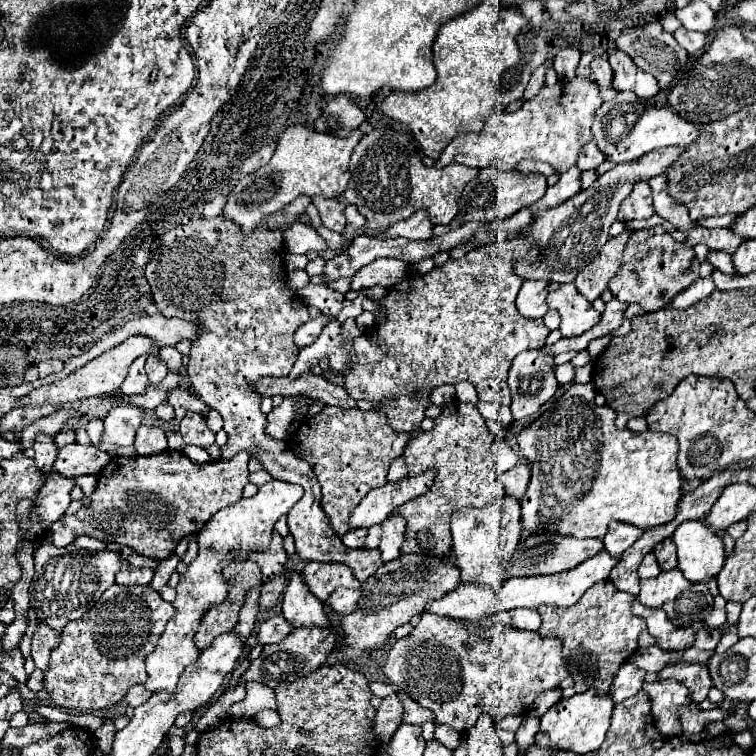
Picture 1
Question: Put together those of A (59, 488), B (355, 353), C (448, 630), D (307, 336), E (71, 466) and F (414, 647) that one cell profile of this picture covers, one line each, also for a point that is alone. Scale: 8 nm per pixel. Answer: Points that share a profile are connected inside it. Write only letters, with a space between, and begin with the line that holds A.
A
B
C F
D
E

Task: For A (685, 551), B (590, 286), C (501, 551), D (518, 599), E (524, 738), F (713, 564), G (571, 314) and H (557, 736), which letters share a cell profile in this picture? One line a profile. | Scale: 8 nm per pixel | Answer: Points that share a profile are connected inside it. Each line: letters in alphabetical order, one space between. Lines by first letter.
A F
B
C
D
E
G
H

